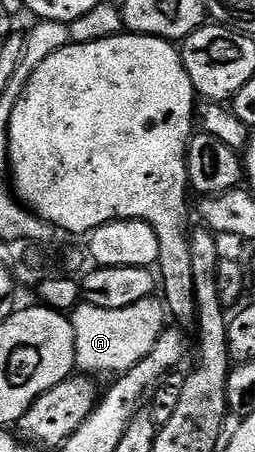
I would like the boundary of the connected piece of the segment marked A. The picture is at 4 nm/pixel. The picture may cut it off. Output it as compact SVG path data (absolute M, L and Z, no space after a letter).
M138 302L129 308L97 308L86 304L76 306L69 314L75 337L76 367L87 376L114 375L133 368L141 359L149 356L149 352L153 352L153 344L157 344L157 336L165 329L165 310L156 302Z

